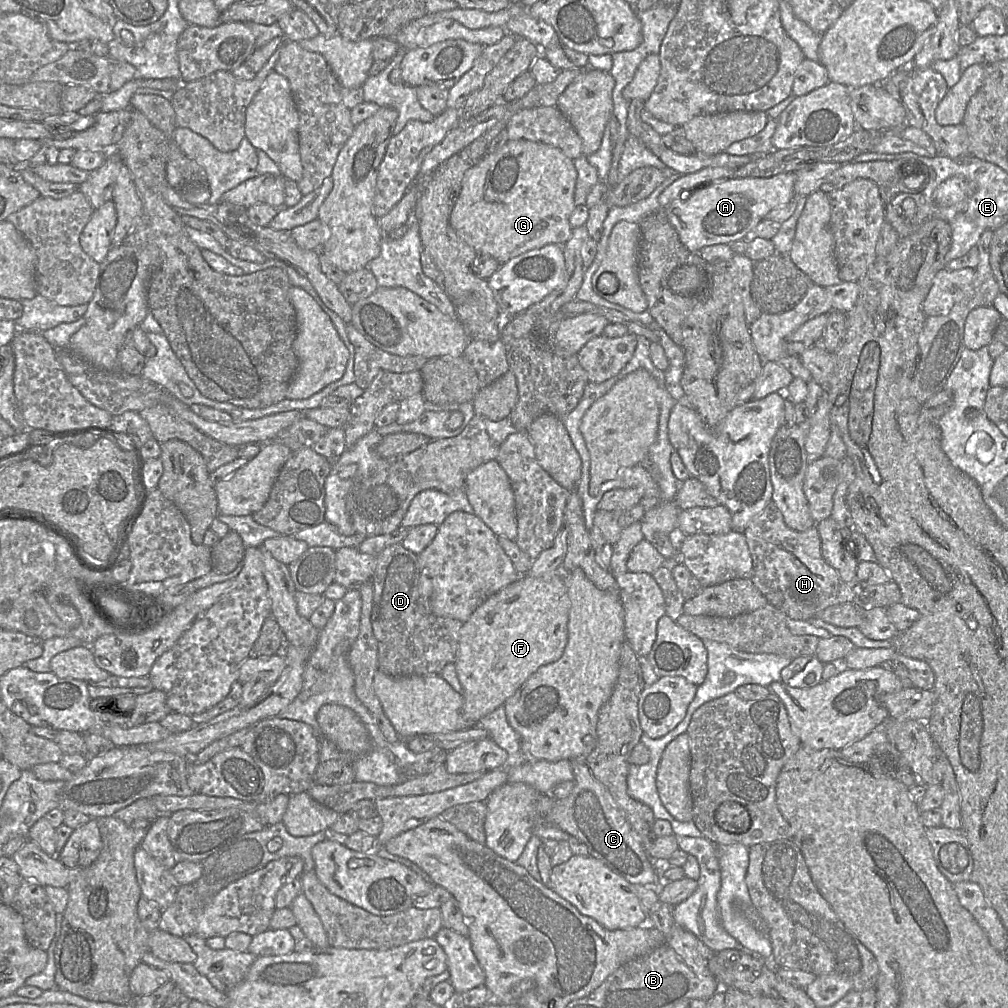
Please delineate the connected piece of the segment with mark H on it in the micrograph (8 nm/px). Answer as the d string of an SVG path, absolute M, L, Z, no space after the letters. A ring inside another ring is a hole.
M770 501L765 508L756 515L743 531L749 553L752 559L753 574L751 580L756 588L763 594L780 591L784 602L781 610L791 619L809 620L829 606L857 600L857 585L845 583L838 572L823 558L821 539L816 526L806 531L796 531L789 528L778 507Z

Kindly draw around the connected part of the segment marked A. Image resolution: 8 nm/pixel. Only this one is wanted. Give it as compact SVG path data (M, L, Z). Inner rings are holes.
M794 172L780 173L771 177L731 177L725 180L702 185L684 196L673 200L665 209L670 224L677 231L680 241L693 253L704 247L716 244L729 244L743 239L745 234L754 228L768 212L782 206L795 198Z

